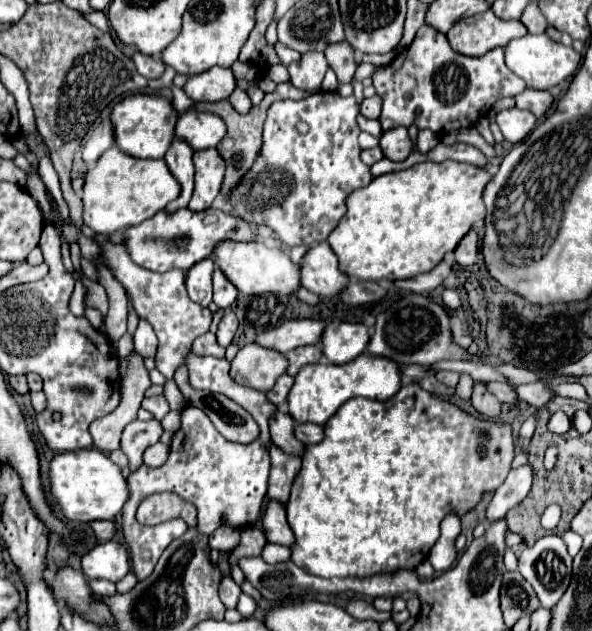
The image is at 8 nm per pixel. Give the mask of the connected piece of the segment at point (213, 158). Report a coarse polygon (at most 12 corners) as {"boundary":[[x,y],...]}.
{"boundary":[[217,149],[195,151],[189,209],[209,209],[225,165]]}

